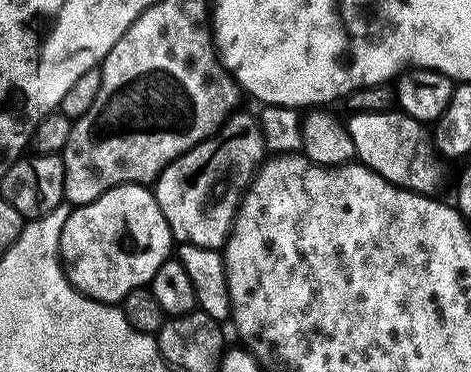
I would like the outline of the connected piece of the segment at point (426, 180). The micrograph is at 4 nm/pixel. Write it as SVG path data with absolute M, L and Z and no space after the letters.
M401 109L388 111L356 111L345 120L352 145L356 145L356 159L369 167L384 181L418 195L433 196L441 181L437 156L432 148L432 139L427 128Z

